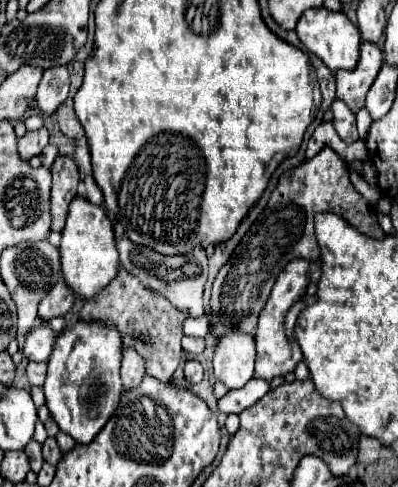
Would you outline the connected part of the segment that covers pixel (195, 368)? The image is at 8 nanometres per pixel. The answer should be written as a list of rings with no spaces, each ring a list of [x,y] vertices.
[[[188,359],[186,365],[184,365],[184,379],[188,383],[200,383],[204,377],[204,369],[202,369],[202,363],[196,361],[196,359]]]

